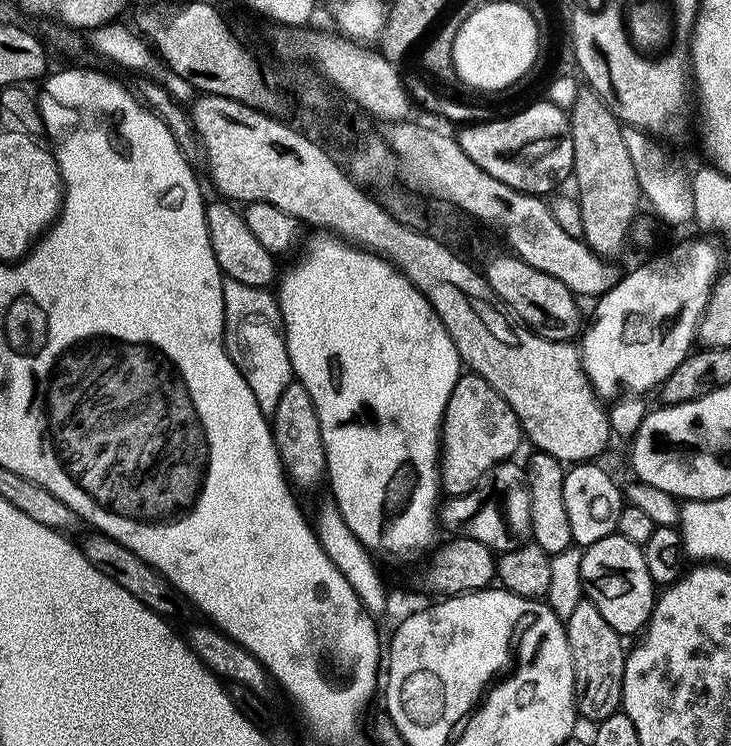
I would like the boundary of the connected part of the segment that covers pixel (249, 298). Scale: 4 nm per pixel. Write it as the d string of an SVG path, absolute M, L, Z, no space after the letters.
M225 279L224 282L224 345L230 354L230 358L234 362L234 366L242 374L242 378L246 378L246 386L250 386L250 390L254 390L254 398L258 402L258 406L265 414L270 414L278 406L278 398L282 398L282 394L286 390L288 384L293 383L294 373L292 363L290 362L290 354L288 347L284 341L284 319L280 316L280 306L275 295L271 296L271 291L268 288L255 288L254 286L246 286L246 282L234 282L233 280Z

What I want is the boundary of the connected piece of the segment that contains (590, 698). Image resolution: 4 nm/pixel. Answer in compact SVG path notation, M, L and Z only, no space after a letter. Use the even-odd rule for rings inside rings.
M583 598L564 620L566 638L570 646L570 658L574 666L574 690L576 711L591 722L610 718L622 708L622 682L624 681L624 658L626 640L602 618L598 606ZM625 644L625 648L624 648Z

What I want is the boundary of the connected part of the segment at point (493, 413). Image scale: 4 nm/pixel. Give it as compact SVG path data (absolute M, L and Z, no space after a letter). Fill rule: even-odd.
M462 374L446 402L444 411L442 451L440 453L440 482L443 491L449 497L454 497L464 496L470 490L474 490L482 483L484 475L495 464L503 464L515 457L512 455L519 450L520 440L522 444L520 420L514 414L514 410L510 410L510 406L502 398L502 394L498 394L498 390L494 390L494 386L490 386L490 382L486 382L486 378L475 374Z

